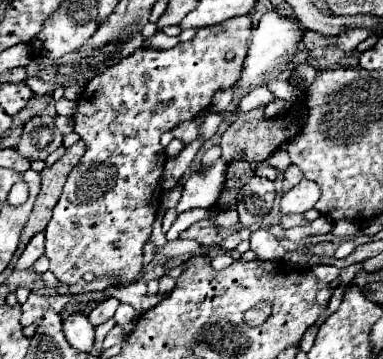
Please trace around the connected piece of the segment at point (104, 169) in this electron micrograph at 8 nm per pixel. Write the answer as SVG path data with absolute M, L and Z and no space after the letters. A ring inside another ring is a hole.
M238 16L227 20L227 24L201 28L193 40L181 42L171 50L139 48L107 72L89 80L73 114L73 130L85 142L85 156L71 170L63 194L45 228L45 256L51 262L49 270L59 282L75 284L85 272L93 272L95 276L119 274L119 286L127 286L143 272L143 246L151 236L151 226L159 208L159 178L167 160L159 138L181 122L197 118L199 112L205 112L211 106L213 94L219 88L229 88L239 80L253 26L255 22L251 16ZM227 52L235 52L235 58L227 60Z

